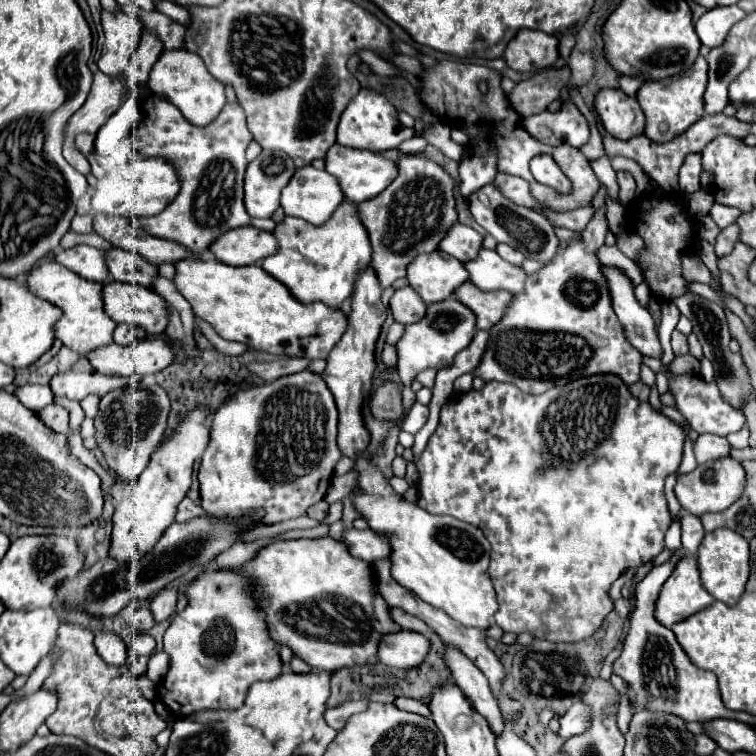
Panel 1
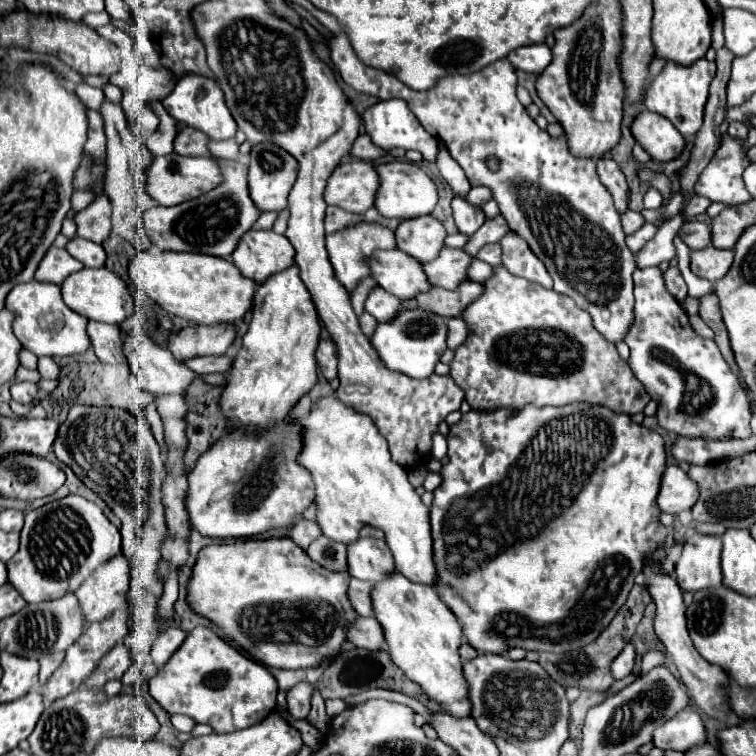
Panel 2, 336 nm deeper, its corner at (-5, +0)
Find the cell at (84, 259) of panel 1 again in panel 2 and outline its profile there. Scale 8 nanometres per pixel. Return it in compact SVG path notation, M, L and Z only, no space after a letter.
M51 246L49 252L43 256L37 272L35 272L35 280L61 284L69 274L73 274L81 268L83 268L83 264L79 264L73 256L69 256L67 250Z

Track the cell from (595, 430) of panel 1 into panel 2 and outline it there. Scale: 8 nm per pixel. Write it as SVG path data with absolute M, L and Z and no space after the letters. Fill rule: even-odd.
M569 404L565 408L555 406L527 406L517 416L511 416L505 410L495 412L477 412L471 410L463 414L461 422L451 426L449 442L449 464L443 466L441 476L443 484L433 492L435 500L431 504L431 536L433 536L433 560L437 568L435 590L439 598L453 610L455 618L461 622L463 636L477 652L501 652L509 648L523 648L535 652L571 652L581 650L591 644L613 620L617 610L625 604L633 578L643 572L643 558L651 556L667 536L667 528L659 524L657 508L657 490L661 484L661 474L665 470L665 444L663 438L635 424L627 414L615 414L605 406L589 404ZM451 590L451 592L449 592ZM457 598L463 600L463 606L457 606ZM467 606L467 608L465 608ZM467 624L467 630L465 630Z

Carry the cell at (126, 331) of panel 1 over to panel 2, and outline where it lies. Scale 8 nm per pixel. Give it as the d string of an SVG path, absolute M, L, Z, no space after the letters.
M91 320L87 324L87 332L89 332L91 348L99 360L111 362L111 364L125 362L121 330L117 324L105 324L105 322Z

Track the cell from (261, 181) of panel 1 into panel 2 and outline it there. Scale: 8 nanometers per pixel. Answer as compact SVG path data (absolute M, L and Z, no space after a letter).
M263 142L263 144L255 144L251 148L249 194L261 210L281 212L283 208L287 208L287 196L289 196L295 180L297 180L297 160L289 152L285 152L281 146Z

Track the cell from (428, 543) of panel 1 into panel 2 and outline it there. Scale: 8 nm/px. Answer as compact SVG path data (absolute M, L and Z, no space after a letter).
M335 396L319 398L309 416L301 422L303 428L303 450L301 456L297 456L297 462L307 468L313 476L313 490L315 491L314 503L317 505L317 522L322 533L343 544L351 544L359 537L359 532L364 525L381 528L385 532L385 540L393 552L395 568L409 578L411 582L431 584L435 580L435 568L433 568L433 540L431 540L431 528L429 528L429 508L421 502L415 488L407 480L407 470L399 464L393 464L387 440L379 434L373 420L355 408L341 404Z

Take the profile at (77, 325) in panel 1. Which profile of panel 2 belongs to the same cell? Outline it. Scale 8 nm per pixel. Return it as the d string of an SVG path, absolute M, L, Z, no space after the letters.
M31 280L27 284L15 284L5 298L5 308L13 312L13 332L23 348L31 350L35 356L73 356L89 348L87 318L69 310L61 300L61 288L55 284L45 284Z

